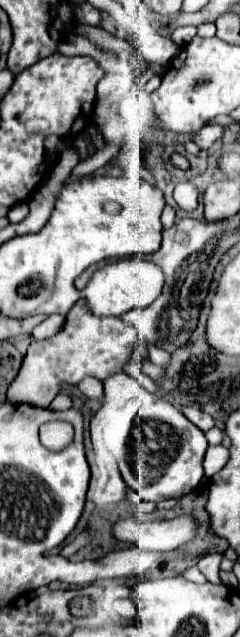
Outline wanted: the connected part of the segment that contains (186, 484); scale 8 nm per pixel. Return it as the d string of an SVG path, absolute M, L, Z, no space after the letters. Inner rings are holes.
M113 375L105 383L105 403L91 419L91 439L93 445L105 445L117 459L121 477L129 487L133 487L145 501L163 501L163 499L181 499L199 487L203 479L203 455L207 451L205 433L193 425L177 407L171 403L147 403L143 387L125 375Z

